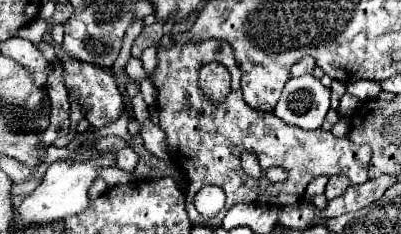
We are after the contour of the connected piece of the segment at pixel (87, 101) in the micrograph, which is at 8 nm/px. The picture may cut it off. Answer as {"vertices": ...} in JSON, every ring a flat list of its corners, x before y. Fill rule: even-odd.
{"vertices":[[65,58,61,60,63,66,63,84,67,88,67,100,69,102,77,102,81,106,81,110,85,112,85,118,89,120,91,126,105,126,115,122,121,114,123,114,123,96,115,86,113,74,105,68,87,64,87,62,79,62,73,58]]}

